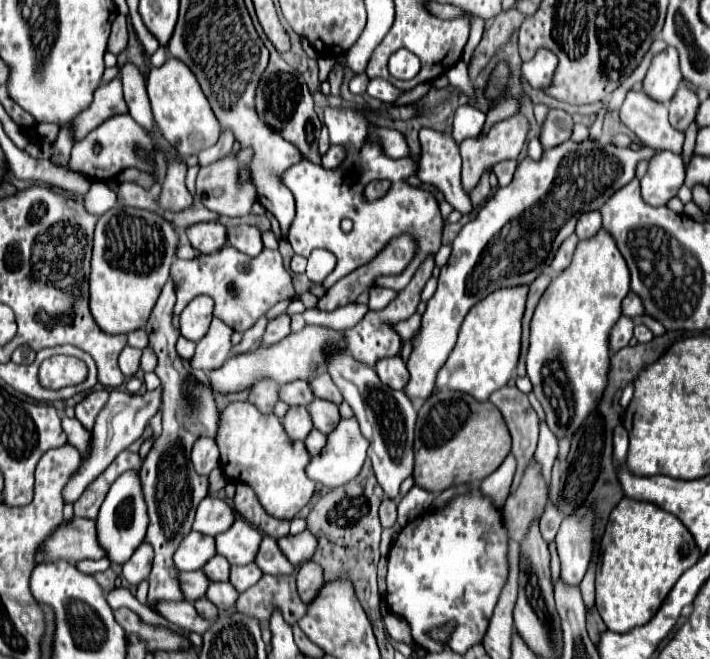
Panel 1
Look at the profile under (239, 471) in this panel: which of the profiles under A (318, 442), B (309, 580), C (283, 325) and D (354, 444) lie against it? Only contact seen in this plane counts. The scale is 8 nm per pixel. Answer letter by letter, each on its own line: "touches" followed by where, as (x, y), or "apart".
A: touches (307, 449)
B: apart
C: apart
D: touches (307, 472)

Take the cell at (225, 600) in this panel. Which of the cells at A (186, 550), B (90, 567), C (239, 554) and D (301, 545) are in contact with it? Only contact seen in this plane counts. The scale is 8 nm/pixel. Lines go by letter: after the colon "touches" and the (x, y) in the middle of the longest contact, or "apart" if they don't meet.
A: apart
B: apart
C: apart
D: apart

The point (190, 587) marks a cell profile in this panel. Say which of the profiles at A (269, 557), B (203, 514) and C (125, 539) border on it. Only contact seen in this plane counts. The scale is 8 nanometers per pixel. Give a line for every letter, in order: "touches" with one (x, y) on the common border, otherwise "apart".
A: apart
B: apart
C: apart

